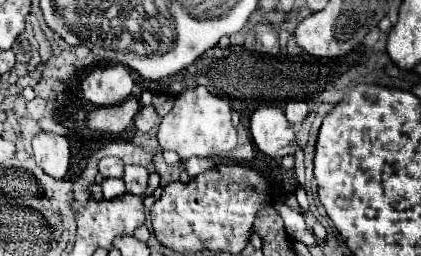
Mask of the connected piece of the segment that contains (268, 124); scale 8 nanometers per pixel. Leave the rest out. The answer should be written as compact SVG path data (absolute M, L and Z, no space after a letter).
M278 107L256 109L250 117L250 133L256 147L274 159L294 155L298 149L296 133Z

